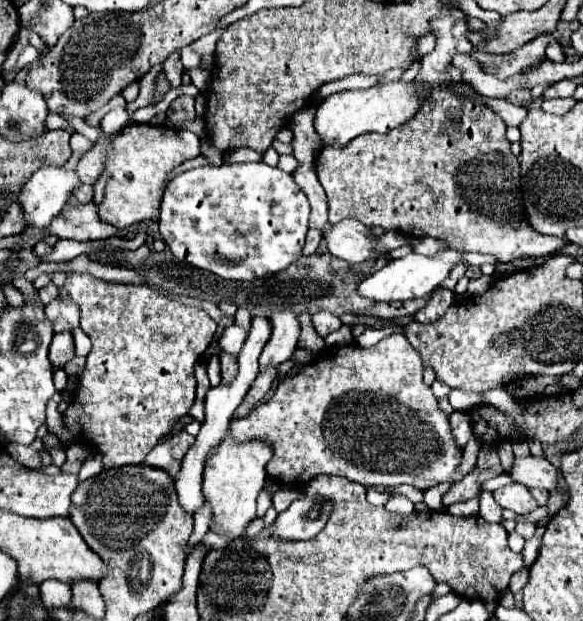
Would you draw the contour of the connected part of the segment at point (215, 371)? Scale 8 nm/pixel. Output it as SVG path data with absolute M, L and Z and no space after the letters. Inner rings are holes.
M214 355L212 359L210 359L210 363L208 363L208 377L210 377L210 385L212 387L216 387L216 385L220 385L220 359L218 359L218 355Z

